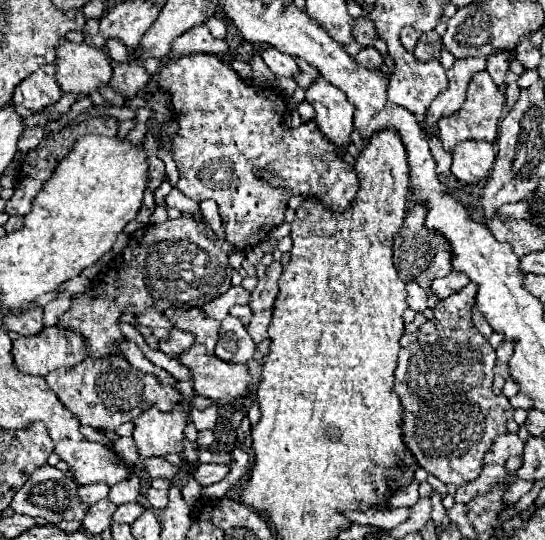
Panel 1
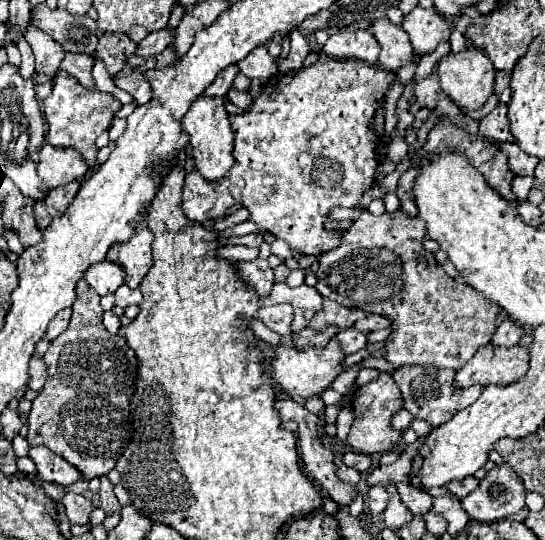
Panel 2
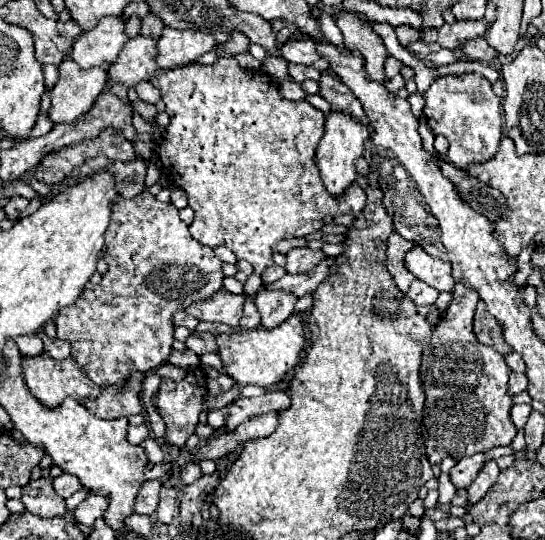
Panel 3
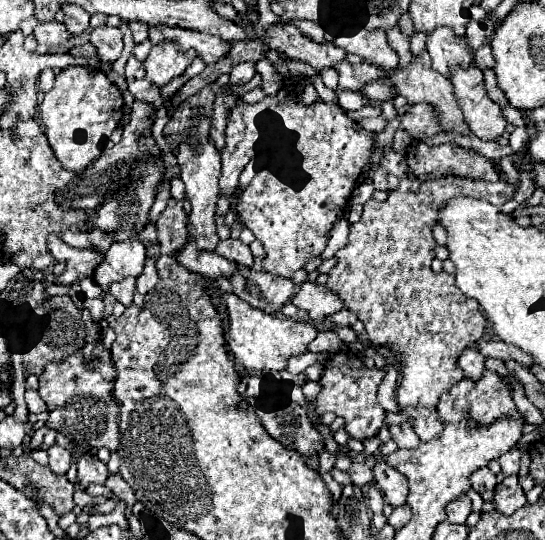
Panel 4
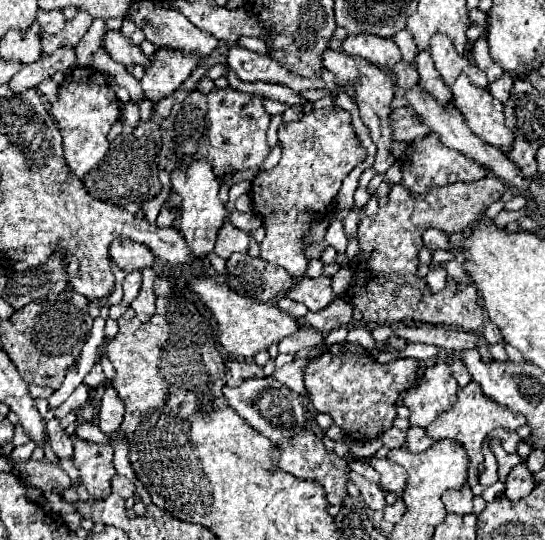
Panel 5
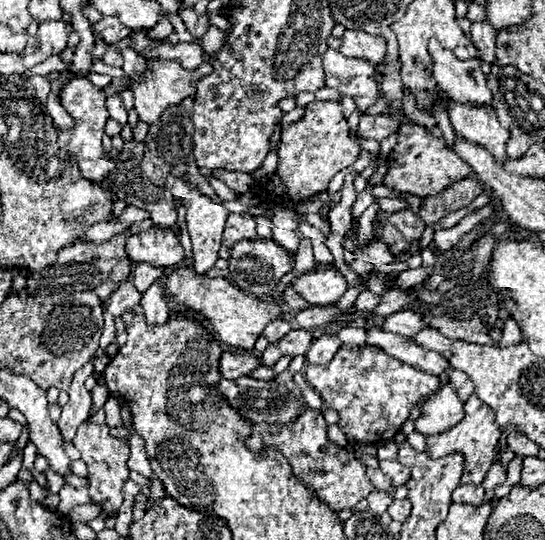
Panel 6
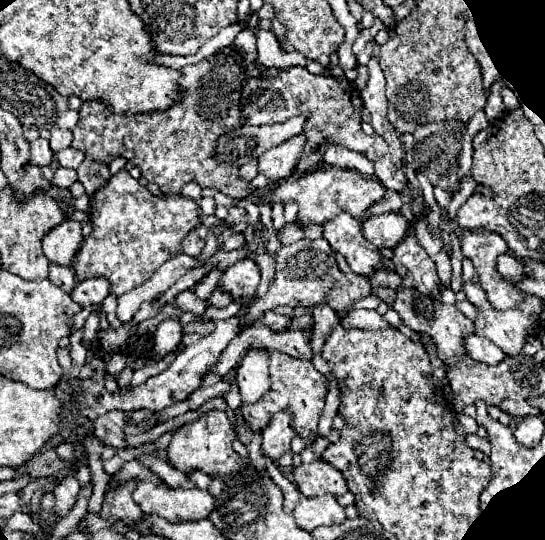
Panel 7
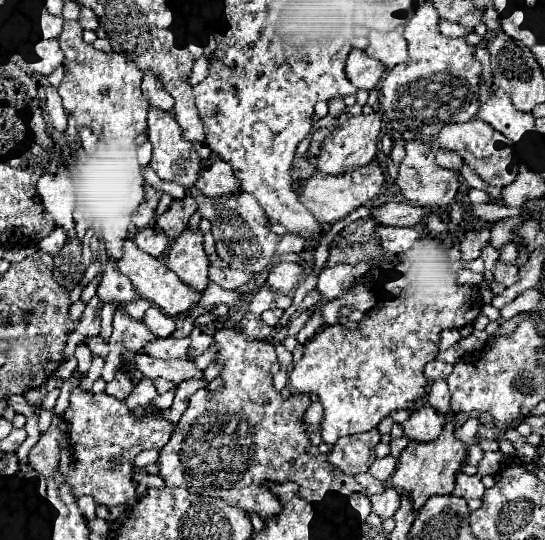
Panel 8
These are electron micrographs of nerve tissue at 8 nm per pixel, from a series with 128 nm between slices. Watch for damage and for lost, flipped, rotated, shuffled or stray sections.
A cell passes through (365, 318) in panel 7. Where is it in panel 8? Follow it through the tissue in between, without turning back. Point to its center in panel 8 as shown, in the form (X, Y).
(141, 26)

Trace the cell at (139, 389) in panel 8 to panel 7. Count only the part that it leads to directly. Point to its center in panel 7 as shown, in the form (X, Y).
(271, 56)

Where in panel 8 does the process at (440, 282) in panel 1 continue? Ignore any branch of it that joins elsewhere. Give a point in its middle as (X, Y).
(176, 220)

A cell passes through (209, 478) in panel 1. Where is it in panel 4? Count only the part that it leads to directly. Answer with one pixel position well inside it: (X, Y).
(360, 474)

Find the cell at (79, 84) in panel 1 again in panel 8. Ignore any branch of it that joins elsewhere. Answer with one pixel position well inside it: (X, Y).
(492, 156)

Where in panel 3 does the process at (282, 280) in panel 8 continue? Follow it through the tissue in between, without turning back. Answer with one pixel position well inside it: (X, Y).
(224, 308)

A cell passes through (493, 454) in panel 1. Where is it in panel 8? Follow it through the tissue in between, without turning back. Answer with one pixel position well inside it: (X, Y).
(105, 437)

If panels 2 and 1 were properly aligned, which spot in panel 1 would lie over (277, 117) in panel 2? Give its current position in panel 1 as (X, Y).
(267, 117)

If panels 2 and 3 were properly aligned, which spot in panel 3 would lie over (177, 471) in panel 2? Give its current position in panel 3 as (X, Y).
(367, 471)

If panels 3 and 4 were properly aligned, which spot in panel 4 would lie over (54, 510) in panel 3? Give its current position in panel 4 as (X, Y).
(490, 510)

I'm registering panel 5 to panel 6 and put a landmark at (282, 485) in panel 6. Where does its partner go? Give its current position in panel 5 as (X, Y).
(273, 483)

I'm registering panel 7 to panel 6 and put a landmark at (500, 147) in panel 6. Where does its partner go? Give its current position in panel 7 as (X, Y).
(155, 508)

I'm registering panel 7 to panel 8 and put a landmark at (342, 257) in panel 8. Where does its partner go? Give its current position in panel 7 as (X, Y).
(224, 322)

